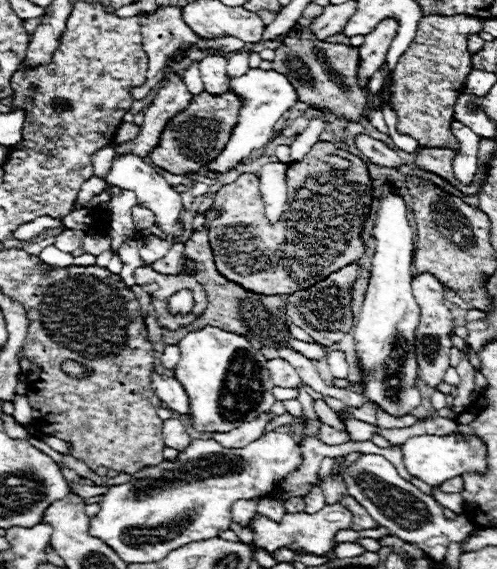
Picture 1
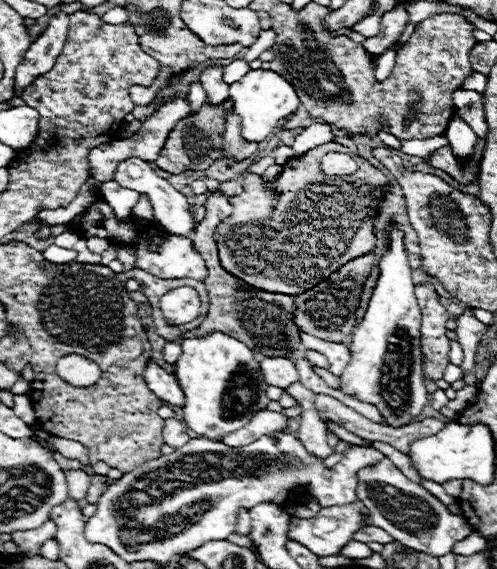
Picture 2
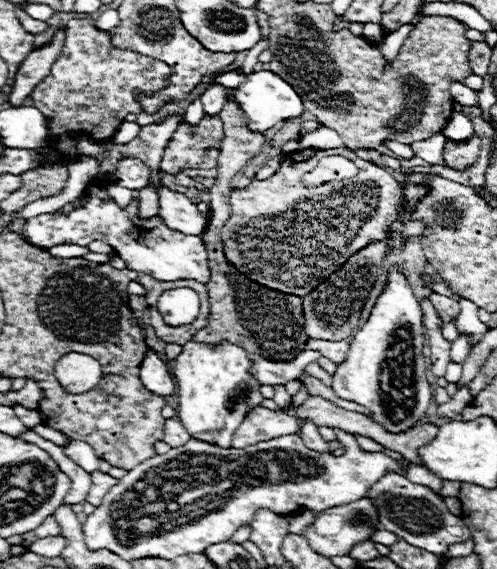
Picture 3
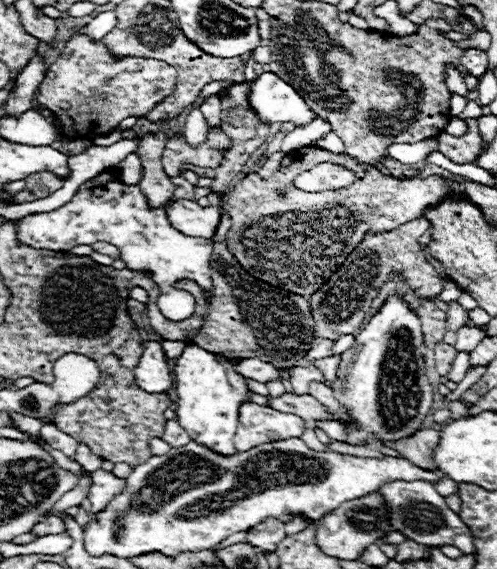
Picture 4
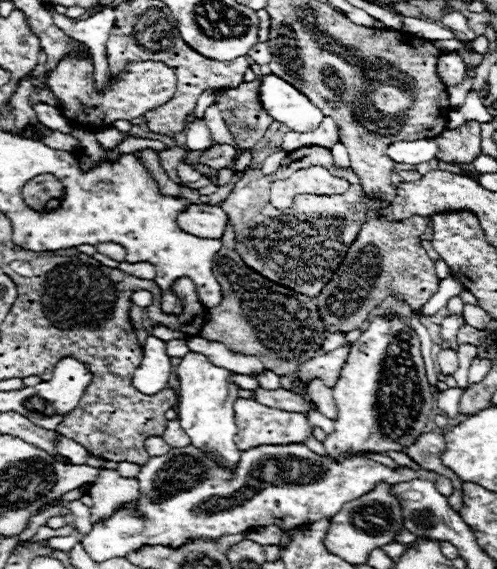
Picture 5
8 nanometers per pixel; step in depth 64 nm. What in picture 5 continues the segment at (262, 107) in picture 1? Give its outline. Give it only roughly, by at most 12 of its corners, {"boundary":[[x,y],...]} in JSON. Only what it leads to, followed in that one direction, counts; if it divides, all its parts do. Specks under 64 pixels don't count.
{"boundary":[[276,74],[258,94],[266,114],[290,130],[314,130],[324,114]]}

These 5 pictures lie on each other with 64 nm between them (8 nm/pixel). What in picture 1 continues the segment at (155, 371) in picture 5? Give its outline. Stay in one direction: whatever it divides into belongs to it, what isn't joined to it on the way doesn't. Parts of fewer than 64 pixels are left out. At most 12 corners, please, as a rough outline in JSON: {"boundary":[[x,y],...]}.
{"boundary":[[152,374],[154,392],[178,414],[190,414],[188,394],[176,378]]}

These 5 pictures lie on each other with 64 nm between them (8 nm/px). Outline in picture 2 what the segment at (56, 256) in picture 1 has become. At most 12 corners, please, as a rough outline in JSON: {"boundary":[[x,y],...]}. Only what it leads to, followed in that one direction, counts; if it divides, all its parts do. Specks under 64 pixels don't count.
{"boundary":[[50,244],[42,254],[52,264],[68,264],[74,250]]}

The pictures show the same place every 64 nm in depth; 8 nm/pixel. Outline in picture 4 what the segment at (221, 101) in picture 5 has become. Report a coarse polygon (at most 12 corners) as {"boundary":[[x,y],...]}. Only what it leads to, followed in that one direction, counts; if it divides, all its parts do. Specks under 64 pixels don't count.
{"boundary":[[248,84],[222,90],[220,120],[230,138],[212,192],[222,200],[270,126],[256,122]]}

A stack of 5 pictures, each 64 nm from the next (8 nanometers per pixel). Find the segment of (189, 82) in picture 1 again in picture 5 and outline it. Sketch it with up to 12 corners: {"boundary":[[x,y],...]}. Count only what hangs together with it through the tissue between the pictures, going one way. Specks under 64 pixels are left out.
{"boundary":[[192,118],[186,126],[190,150],[212,146],[204,120]]}

